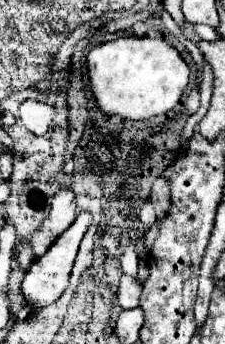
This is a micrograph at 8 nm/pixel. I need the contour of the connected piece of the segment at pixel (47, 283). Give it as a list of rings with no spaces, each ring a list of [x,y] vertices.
[[[82,212],[74,220],[74,224],[48,248],[48,252],[42,258],[32,262],[32,266],[26,272],[24,282],[22,282],[22,296],[26,298],[26,304],[30,306],[30,314],[38,312],[38,308],[46,308],[46,306],[54,304],[62,296],[62,292],[68,288],[68,278],[70,278],[70,270],[72,270],[74,260],[76,260],[78,244],[82,240],[82,236],[86,234],[90,222],[92,222],[92,216],[88,212]]]

